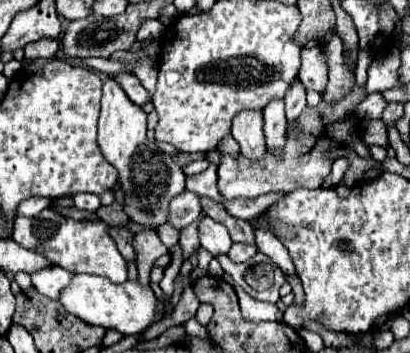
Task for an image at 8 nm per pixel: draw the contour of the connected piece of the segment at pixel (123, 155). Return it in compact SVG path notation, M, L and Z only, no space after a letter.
M106 77L102 85L98 145L104 159L118 171L118 183L124 191L124 213L130 217L130 221L144 227L158 227L166 223L168 205L184 191L186 175L170 155L162 153L146 137L146 113L134 105L110 77Z

